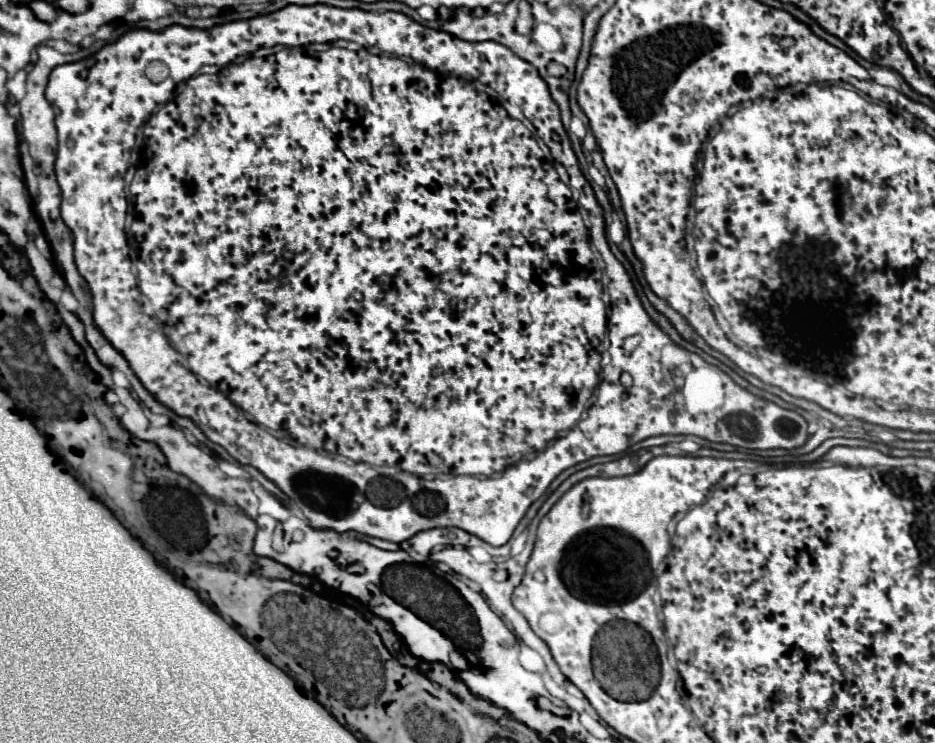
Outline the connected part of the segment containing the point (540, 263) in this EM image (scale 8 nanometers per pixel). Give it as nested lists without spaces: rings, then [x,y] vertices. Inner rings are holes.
[[[314,4],[314,6],[286,6],[278,12],[272,12],[272,14],[264,14],[264,16],[256,16],[256,18],[250,18],[250,20],[236,20],[236,22],[226,22],[226,24],[218,24],[210,30],[198,30],[198,28],[184,28],[184,26],[170,26],[162,32],[150,32],[150,30],[130,30],[126,32],[124,36],[120,36],[114,44],[106,44],[102,50],[98,50],[94,54],[94,62],[92,64],[84,64],[82,62],[72,62],[72,64],[64,64],[64,66],[56,66],[56,70],[52,70],[50,74],[50,82],[48,82],[48,102],[54,104],[60,112],[56,116],[56,129],[58,135],[58,148],[56,158],[56,179],[60,184],[60,190],[62,190],[62,220],[66,222],[66,226],[72,230],[74,234],[74,260],[76,260],[76,266],[78,266],[78,272],[84,276],[84,280],[88,282],[88,288],[92,292],[92,304],[94,304],[94,324],[96,328],[102,332],[102,336],[126,358],[126,362],[130,364],[132,372],[138,376],[138,380],[142,382],[142,386],[160,402],[164,404],[166,408],[170,408],[174,414],[178,416],[184,416],[184,418],[190,418],[196,426],[200,426],[200,430],[206,434],[206,438],[218,446],[222,446],[234,460],[238,460],[240,464],[248,464],[248,466],[254,466],[256,470],[260,470],[268,480],[272,480],[292,502],[298,510],[302,510],[304,518],[308,520],[308,524],[312,528],[318,528],[318,530],[334,530],[334,532],[346,532],[346,530],[354,530],[354,532],[360,532],[360,534],[366,534],[366,536],[376,536],[376,538],[384,538],[384,540],[390,540],[390,542],[404,542],[408,538],[412,538],[416,532],[422,532],[422,530],[430,530],[430,528],[446,528],[446,526],[456,526],[456,528],[462,528],[466,530],[468,534],[474,534],[478,536],[480,540],[492,544],[492,546],[502,546],[510,540],[514,528],[518,526],[518,522],[522,520],[522,516],[526,514],[526,510],[530,508],[530,504],[534,500],[538,500],[546,488],[550,486],[550,482],[566,468],[578,464],[578,462],[584,462],[584,460],[590,460],[594,456],[612,456],[612,454],[622,454],[628,446],[644,440],[644,438],[650,438],[650,436],[660,436],[660,434],[694,434],[694,436],[700,436],[700,438],[706,438],[710,442],[726,442],[726,444],[732,444],[732,446],[742,446],[742,448],[752,448],[752,450],[768,450],[768,448],[786,448],[786,450],[792,450],[792,448],[798,448],[802,446],[806,440],[808,440],[808,430],[806,430],[806,420],[794,412],[794,410],[786,410],[774,402],[768,402],[752,392],[748,392],[746,388],[738,386],[726,372],[722,372],[718,368],[718,376],[710,376],[710,398],[708,398],[708,414],[702,412],[702,414],[690,414],[688,410],[678,410],[678,402],[676,402],[676,386],[672,382],[666,382],[664,380],[664,374],[662,374],[662,364],[660,364],[660,354],[662,354],[662,348],[670,342],[670,338],[650,320],[650,316],[646,314],[638,294],[636,294],[636,288],[626,272],[626,268],[614,258],[614,254],[610,252],[608,244],[606,244],[606,236],[604,236],[604,218],[602,218],[602,208],[594,196],[594,190],[590,186],[590,182],[584,178],[582,170],[580,170],[580,164],[578,164],[578,158],[572,150],[572,144],[570,144],[570,138],[562,126],[562,120],[560,120],[560,110],[558,110],[558,104],[552,100],[550,96],[550,90],[548,90],[548,84],[540,78],[538,70],[528,64],[526,60],[522,60],[520,56],[516,56],[512,50],[508,50],[506,46],[498,44],[498,42],[466,42],[466,40],[460,40],[448,32],[442,32],[442,30],[432,30],[432,28],[426,28],[422,24],[418,24],[416,20],[408,18],[406,14],[402,12],[382,12],[382,14],[374,14],[374,12],[364,12],[360,8],[336,8],[336,6],[328,6],[328,4]],[[338,38],[342,40],[350,40],[350,42],[356,42],[362,46],[360,52],[350,52],[346,48],[330,48],[330,50],[324,50],[324,52],[316,52],[316,54],[308,54],[304,48],[306,44],[314,44],[314,42],[336,42]],[[276,44],[282,44],[286,46],[284,50],[276,52],[276,54],[270,54],[270,56],[264,56],[264,58],[256,58],[256,56],[248,56],[248,58],[242,58],[244,54],[252,54],[254,50],[262,48],[262,46],[276,46]],[[376,46],[382,54],[370,54],[368,48]],[[204,64],[216,64],[220,66],[220,70],[216,74],[198,74],[198,68],[204,66]],[[144,125],[144,148],[140,152],[140,160],[138,160],[138,168],[136,168],[136,174],[134,174],[134,180],[130,184],[130,202],[132,202],[132,208],[134,208],[134,222],[132,222],[132,236],[134,240],[138,242],[138,260],[136,260],[136,268],[138,268],[138,280],[136,276],[130,272],[130,258],[128,258],[128,242],[126,242],[125,220],[128,211],[128,200],[126,198],[126,192],[124,192],[124,174],[126,174],[126,168],[130,164],[130,152],[135,148],[134,146],[134,134],[140,126]],[[594,261],[598,261],[598,266],[602,266],[603,270],[598,271],[594,269]],[[606,268],[606,274],[610,276],[610,284],[608,284],[608,292],[610,292],[610,320],[606,318],[606,304],[604,304],[602,297],[604,293],[605,277],[604,270]],[[606,324],[608,324],[608,338],[610,338],[610,356],[612,356],[612,362],[602,368],[600,372],[600,360],[602,360],[602,340],[606,336]],[[628,336],[640,336],[640,344],[628,354],[624,350],[624,340]],[[622,370],[628,370],[634,378],[634,384],[632,388],[626,392],[620,384],[620,372]],[[598,386],[598,398],[596,402],[590,406],[590,414],[586,420],[578,422],[580,420],[580,414],[584,412],[584,402],[586,398],[592,396],[594,388]],[[562,430],[568,430],[564,436],[558,436],[558,432]],[[312,454],[320,454],[320,466],[316,466],[316,462],[312,462]],[[396,474],[402,474],[402,480],[398,482],[400,486],[388,486],[388,502],[382,498],[378,500],[378,494],[374,494],[372,484],[376,484],[380,480],[380,476],[388,476],[392,480],[396,480]]]

